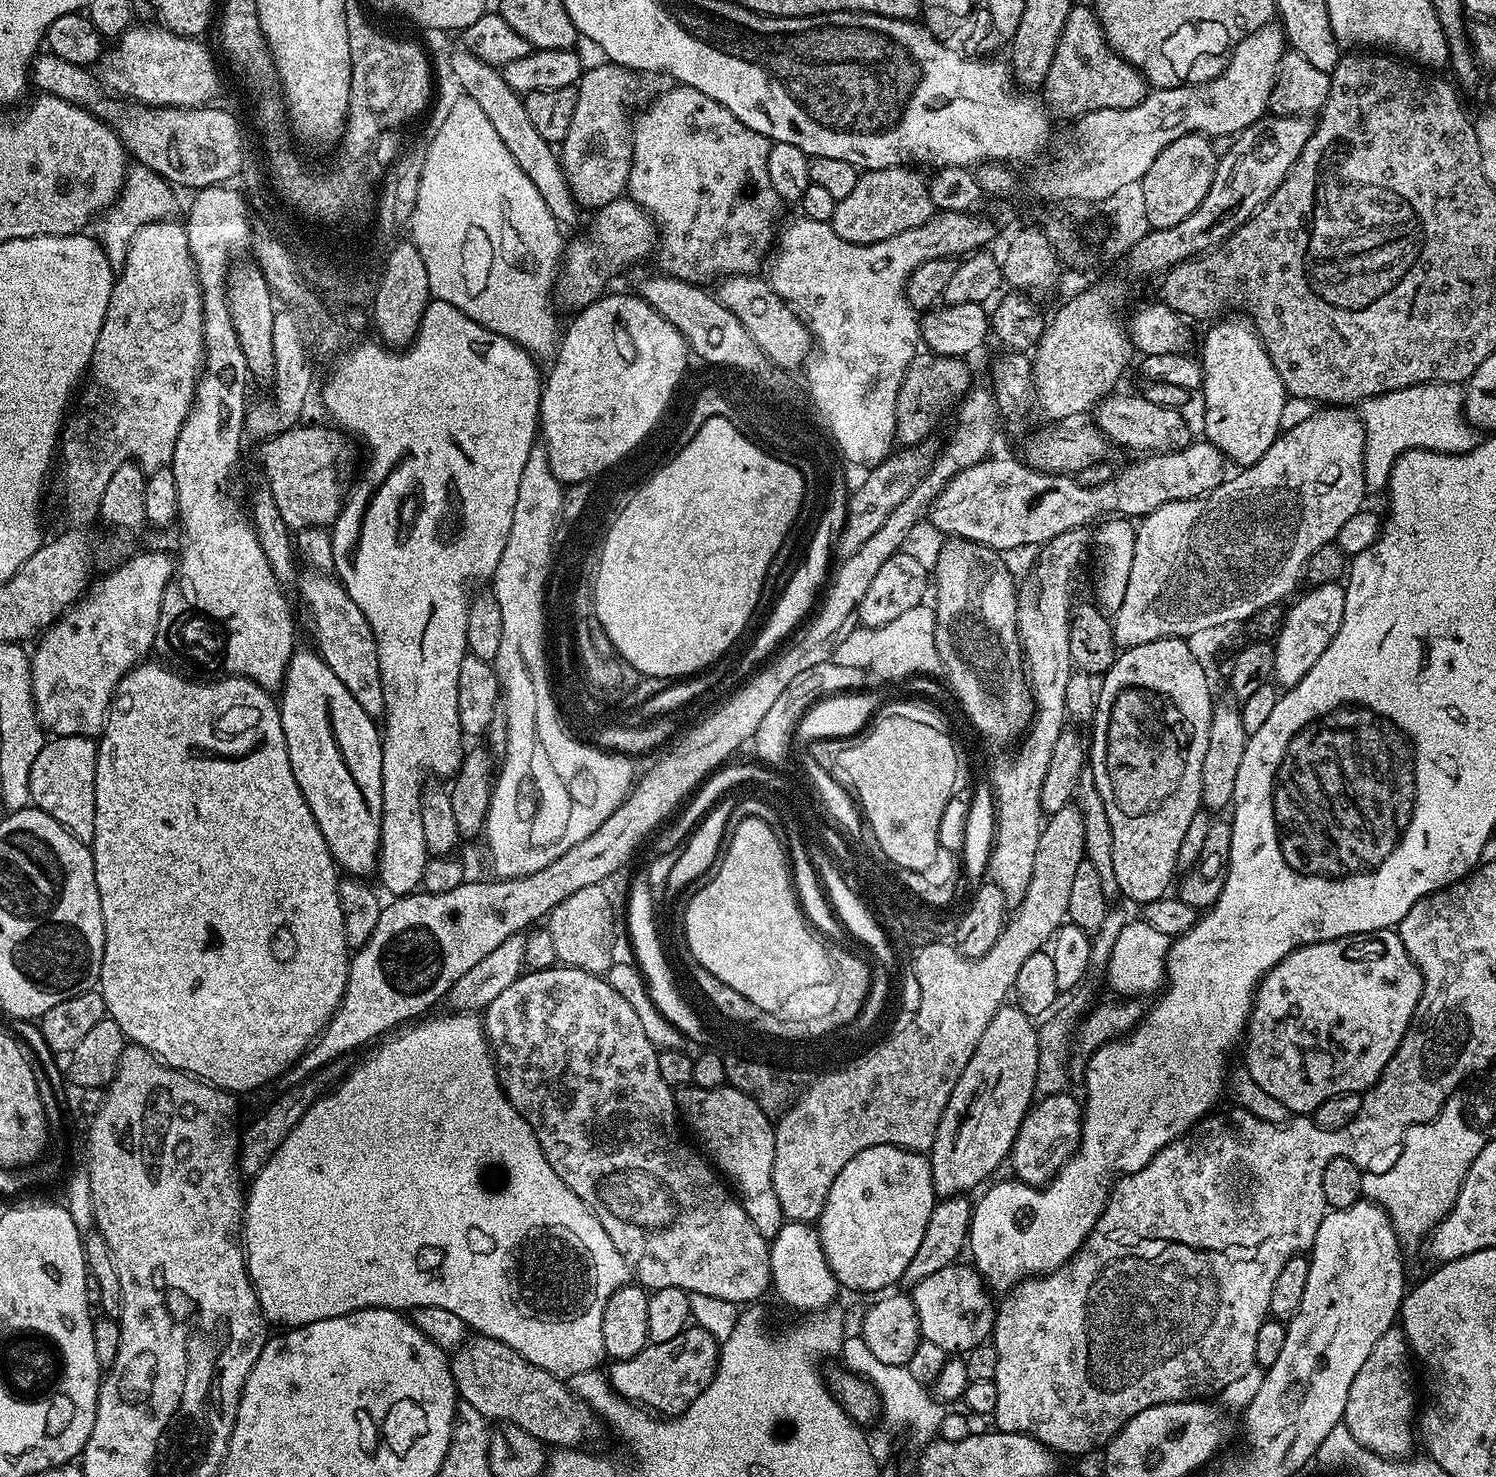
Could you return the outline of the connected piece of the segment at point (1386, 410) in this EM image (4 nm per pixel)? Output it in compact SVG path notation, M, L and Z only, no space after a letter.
M1415 384L1363 401L1358 415L1364 421L1365 489L1387 489L1390 470L1403 452L1421 448L1431 452L1466 453L1475 448L1480 438L1464 415L1464 391L1461 384Z

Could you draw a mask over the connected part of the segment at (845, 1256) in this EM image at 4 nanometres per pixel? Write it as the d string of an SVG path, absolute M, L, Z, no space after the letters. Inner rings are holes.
M883 1144L870 1146L850 1158L850 1162L842 1166L842 1174L834 1178L818 1221L822 1250L837 1285L841 1289L849 1288L852 1292L876 1292L872 1294L891 1289L888 1288L891 1284L899 1285L903 1271L922 1243L922 1236L937 1201L932 1181L932 1161L925 1153Z

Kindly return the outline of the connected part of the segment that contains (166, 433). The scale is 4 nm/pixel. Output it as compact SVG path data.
M175 219L155 220L142 226L130 238L130 246L126 250L126 262L119 269L112 285L110 306L106 306L106 318L102 322L102 330L98 334L98 342L94 346L90 375L83 385L84 393L80 396L80 409L69 415L62 425L62 439L58 444L58 468L60 464L60 496L64 499L64 508L68 516L77 525L87 525L87 520L96 520L100 515L102 493L110 482L110 474L118 470L118 466L135 462L145 470L169 467L174 454L174 444L178 442L178 434L192 409L192 399L196 397L196 383L200 381L200 373L204 367L204 323L202 322L202 300L200 298L200 283L196 280L196 265L192 262L190 246L188 245L188 230L183 223L175 224Z

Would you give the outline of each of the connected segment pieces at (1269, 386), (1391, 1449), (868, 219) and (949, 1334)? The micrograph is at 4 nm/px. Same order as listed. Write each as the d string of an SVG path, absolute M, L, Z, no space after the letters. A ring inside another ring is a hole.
M1228 314L1217 319L1204 336L1204 358L1202 357L1204 392L1204 432L1209 444L1213 444L1224 456L1225 461L1236 463L1236 466L1247 466L1258 462L1266 450L1281 435L1282 406L1289 400L1284 390L1284 383L1274 370L1274 362L1264 349L1264 343L1256 334L1251 320L1236 314Z
M1394 1326L1386 1330L1382 1338L1378 1338L1374 1350L1370 1350L1370 1358L1366 1358L1362 1370L1354 1374L1354 1382L1350 1382L1350 1398L1346 1398L1342 1423L1349 1427L1350 1433L1366 1450L1388 1457L1389 1460L1411 1457L1414 1452L1412 1443L1415 1445L1418 1440L1414 1431L1418 1407L1416 1408L1416 1392L1412 1389L1412 1364L1414 1368L1414 1357L1408 1347L1408 1339L1404 1337L1403 1328Z
M912 166L861 171L854 182L854 190L850 190L846 198L835 201L833 208L836 209L830 217L834 234L846 242L873 244L894 238L894 234L902 234L902 230L914 230L914 226L925 224L934 215L934 205L928 180L920 172L923 171Z
M955 1262L942 1270L935 1271L930 1277L922 1279L910 1289L923 1339L940 1346L948 1354L954 1354L954 1352L966 1354L974 1346L985 1343L991 1337L992 1328L996 1325L998 1308L994 1300L992 1304L992 1299L994 1299L993 1293L990 1291L984 1277L976 1271L971 1263L962 1263Z

